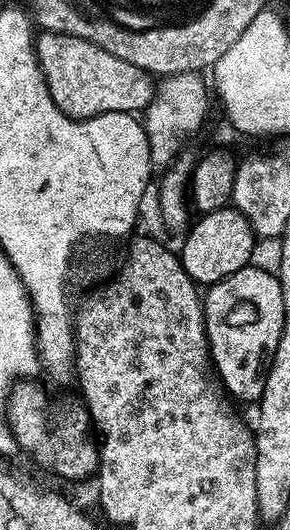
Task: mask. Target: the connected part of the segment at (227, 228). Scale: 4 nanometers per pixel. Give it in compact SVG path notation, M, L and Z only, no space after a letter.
M233 207L201 214L189 226L184 238L186 242L180 248L182 266L186 274L202 287L215 285L228 275L247 268L251 264L250 256L254 253L256 242L256 234L248 219Z

